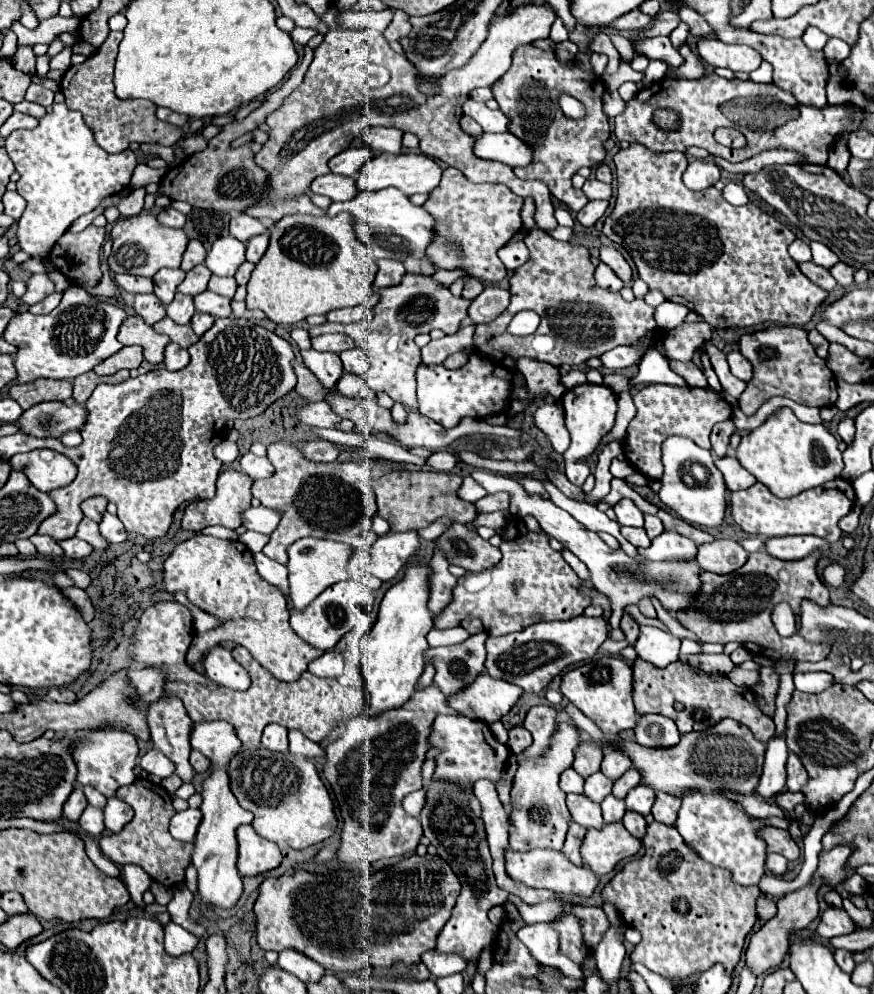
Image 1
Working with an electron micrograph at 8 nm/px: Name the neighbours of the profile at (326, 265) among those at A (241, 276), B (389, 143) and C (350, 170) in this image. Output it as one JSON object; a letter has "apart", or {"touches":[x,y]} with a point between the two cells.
{"A":{"touches":[250,274]},"B":"apart","C":"apart"}

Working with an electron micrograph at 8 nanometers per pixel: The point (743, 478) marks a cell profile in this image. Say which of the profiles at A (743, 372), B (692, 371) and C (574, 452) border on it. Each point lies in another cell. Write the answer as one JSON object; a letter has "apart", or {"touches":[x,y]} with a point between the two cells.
{"A":"apart","B":"apart","C":"apart"}

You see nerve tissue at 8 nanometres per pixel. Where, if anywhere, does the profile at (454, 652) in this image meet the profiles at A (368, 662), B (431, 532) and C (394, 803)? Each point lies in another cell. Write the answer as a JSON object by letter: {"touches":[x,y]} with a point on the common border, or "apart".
{"A":{"touches":[424,656]},"B":"apart","C":{"touches":[439,689]}}

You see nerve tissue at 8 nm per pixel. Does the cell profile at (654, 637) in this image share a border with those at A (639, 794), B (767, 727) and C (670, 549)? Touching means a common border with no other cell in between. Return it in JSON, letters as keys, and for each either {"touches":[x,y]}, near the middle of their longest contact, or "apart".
{"A":"apart","B":{"touches":[653,664]},"C":"apart"}

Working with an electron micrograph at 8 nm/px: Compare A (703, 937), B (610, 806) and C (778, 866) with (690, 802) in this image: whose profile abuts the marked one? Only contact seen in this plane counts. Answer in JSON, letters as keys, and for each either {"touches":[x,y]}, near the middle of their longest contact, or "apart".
{"A":{"touches":[709,863]},"B":"apart","C":{"touches":[764,859]}}

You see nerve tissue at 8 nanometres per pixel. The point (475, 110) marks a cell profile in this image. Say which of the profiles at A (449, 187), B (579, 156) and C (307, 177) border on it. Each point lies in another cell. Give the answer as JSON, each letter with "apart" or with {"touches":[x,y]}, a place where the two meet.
{"A":"apart","B":{"touches":[506,116]},"C":{"touches":[463,105]}}

